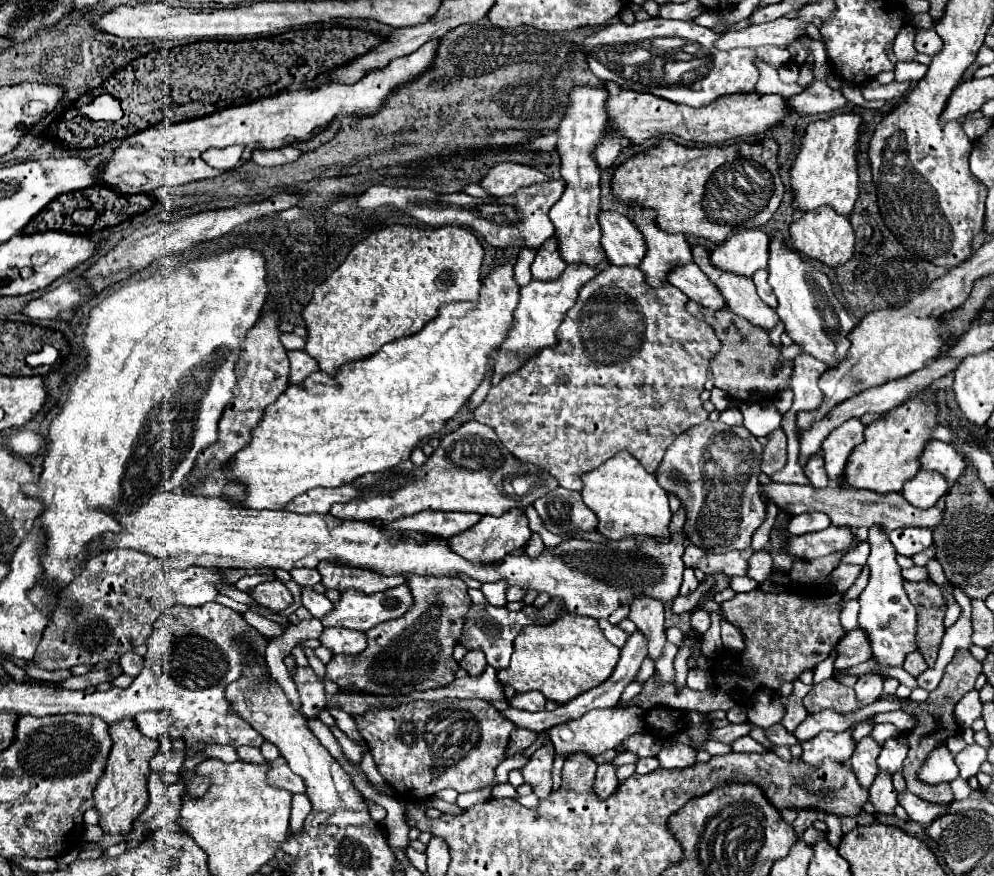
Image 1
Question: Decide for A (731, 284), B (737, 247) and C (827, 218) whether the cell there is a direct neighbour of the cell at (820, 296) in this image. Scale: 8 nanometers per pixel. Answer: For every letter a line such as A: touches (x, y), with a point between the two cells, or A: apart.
A: touches (777, 314)
B: touches (768, 253)
C: touches (794, 250)

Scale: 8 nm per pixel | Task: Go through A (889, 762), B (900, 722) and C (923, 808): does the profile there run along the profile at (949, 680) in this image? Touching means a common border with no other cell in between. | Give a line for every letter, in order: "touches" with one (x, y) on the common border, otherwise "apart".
A: touches (906, 751)
B: touches (910, 716)
C: touches (926, 799)

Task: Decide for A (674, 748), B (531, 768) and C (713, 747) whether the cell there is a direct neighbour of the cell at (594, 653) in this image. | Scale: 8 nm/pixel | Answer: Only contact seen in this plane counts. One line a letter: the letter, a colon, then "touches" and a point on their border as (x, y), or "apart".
A: apart
B: apart
C: apart

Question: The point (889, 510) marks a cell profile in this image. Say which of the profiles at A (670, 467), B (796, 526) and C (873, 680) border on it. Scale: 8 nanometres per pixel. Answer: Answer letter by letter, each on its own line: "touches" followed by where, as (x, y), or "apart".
A: touches (761, 494)
B: touches (814, 511)
C: apart

